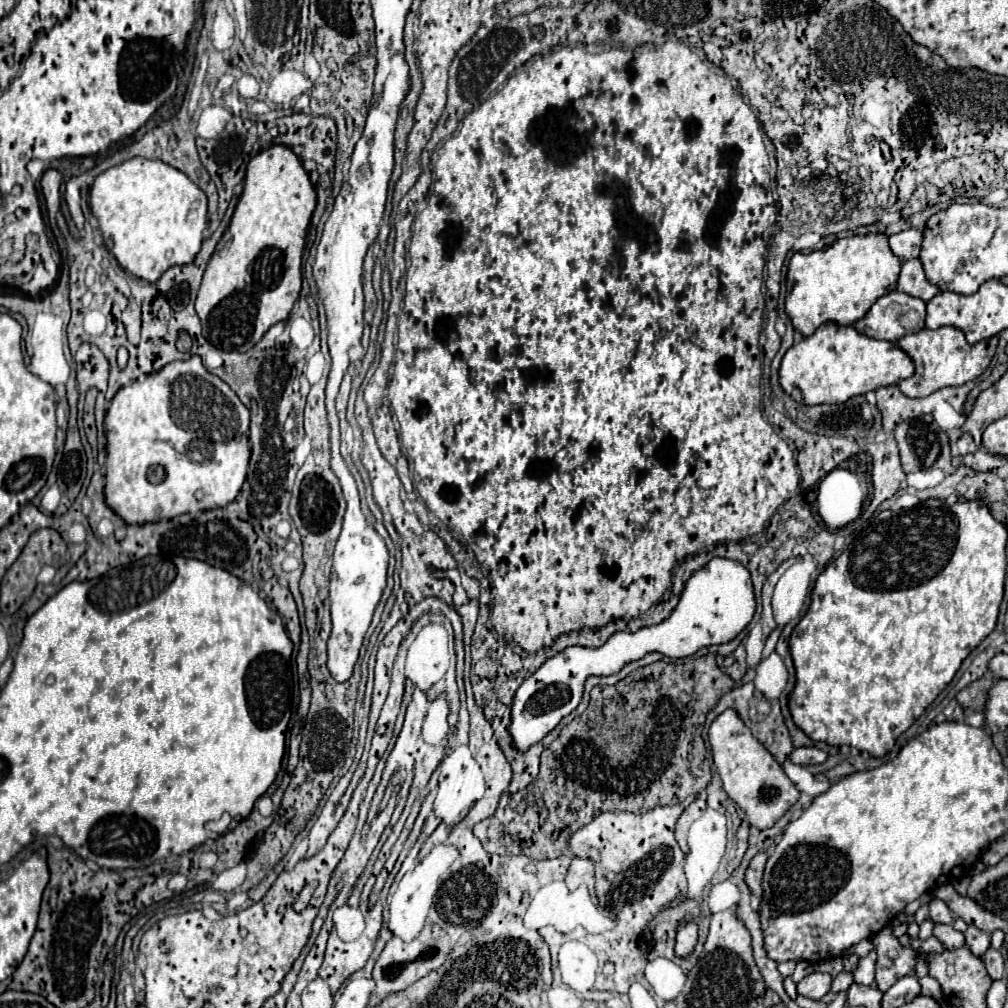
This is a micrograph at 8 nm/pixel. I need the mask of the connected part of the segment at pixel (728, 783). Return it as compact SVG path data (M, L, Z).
M728 709L714 719L708 731L714 765L718 767L724 791L744 811L750 825L764 831L772 827L800 797L794 783L786 777L778 761L752 737L736 711Z

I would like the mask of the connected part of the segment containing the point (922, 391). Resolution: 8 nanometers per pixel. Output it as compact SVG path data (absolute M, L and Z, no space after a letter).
M940 327L936 331L922 329L918 333L904 335L898 341L898 347L910 355L910 359L916 365L916 373L910 379L900 381L898 387L908 397L928 397L942 387L960 387L960 385L980 377L988 369L988 365L994 357L996 345L998 345L998 337L984 339L976 345L970 345L966 341L964 333L956 327Z

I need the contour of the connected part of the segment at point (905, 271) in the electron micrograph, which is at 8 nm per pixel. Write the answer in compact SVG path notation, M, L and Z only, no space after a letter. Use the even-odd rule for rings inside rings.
M910 259L902 265L902 273L898 279L898 291L904 291L922 301L930 301L940 291L940 287L926 279L920 259Z

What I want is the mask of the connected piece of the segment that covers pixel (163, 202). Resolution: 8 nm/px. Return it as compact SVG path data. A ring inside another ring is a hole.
M144 157L100 173L90 189L90 209L120 267L148 283L156 283L174 265L194 263L208 223L206 195L178 169Z

